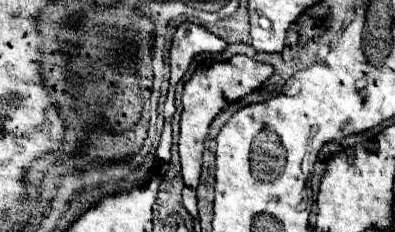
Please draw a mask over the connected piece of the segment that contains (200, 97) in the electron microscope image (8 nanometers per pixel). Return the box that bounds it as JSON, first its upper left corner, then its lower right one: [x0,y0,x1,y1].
[180,54,274,190]

